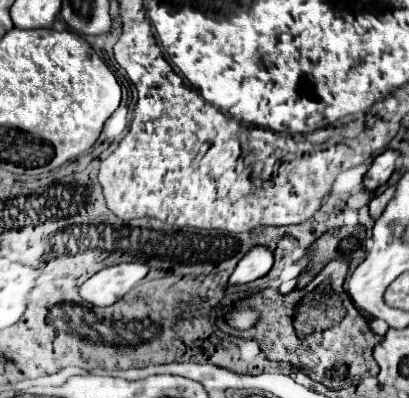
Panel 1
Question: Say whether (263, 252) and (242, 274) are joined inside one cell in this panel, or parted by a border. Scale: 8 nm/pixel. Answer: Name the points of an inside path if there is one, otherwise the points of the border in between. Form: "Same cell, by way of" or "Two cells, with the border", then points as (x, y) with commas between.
Same cell, by way of (249, 260)

